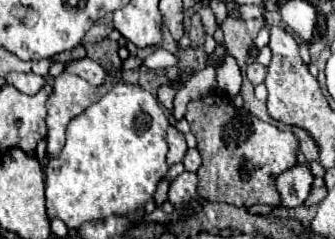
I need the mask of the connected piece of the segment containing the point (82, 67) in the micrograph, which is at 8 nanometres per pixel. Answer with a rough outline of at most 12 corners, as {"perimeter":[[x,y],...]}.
{"perimeter":[[88,57],[68,61],[64,71],[102,85],[106,69]]}

